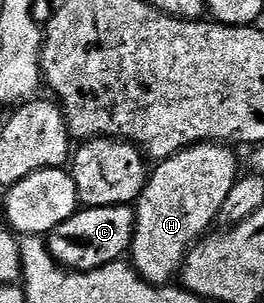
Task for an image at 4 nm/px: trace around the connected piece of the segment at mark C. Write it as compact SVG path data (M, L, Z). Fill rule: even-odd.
M133 206L86 207L79 209L51 231L48 236L48 250L55 263L75 271L95 271L109 263L119 262L129 252L134 239Z

